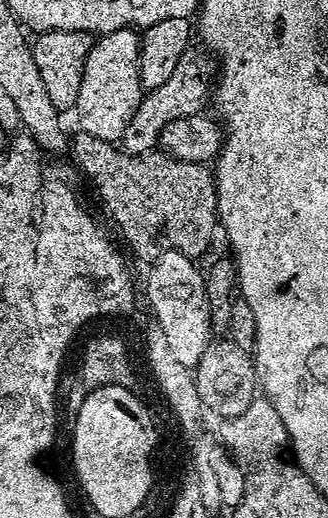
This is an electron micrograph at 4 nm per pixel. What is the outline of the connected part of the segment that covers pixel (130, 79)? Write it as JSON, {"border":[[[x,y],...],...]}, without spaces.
{"border":[[[126,27],[100,35],[92,42],[73,108],[73,115],[79,118],[78,130],[93,133],[93,137],[101,137],[101,141],[122,140],[125,128],[133,121],[133,113],[137,113],[137,105],[141,105],[145,94],[139,76],[140,38],[138,30]]]}

